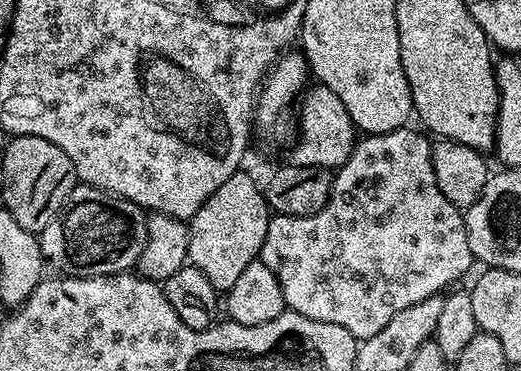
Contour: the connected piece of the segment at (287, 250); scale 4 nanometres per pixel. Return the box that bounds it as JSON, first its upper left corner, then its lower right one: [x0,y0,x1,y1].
[258,130,474,341]

